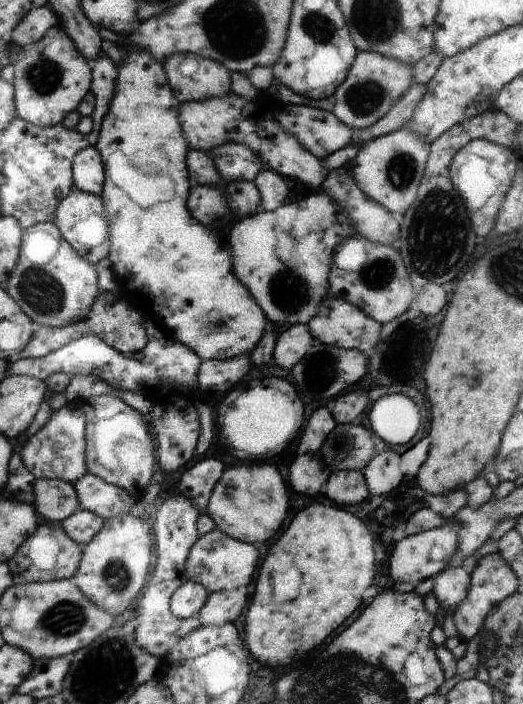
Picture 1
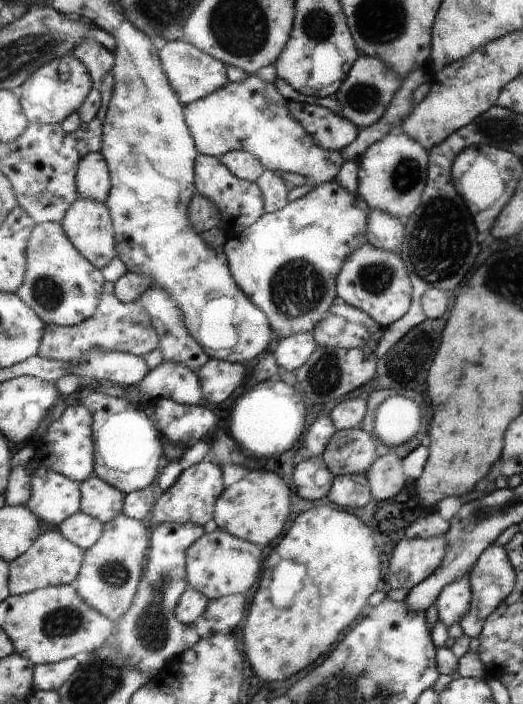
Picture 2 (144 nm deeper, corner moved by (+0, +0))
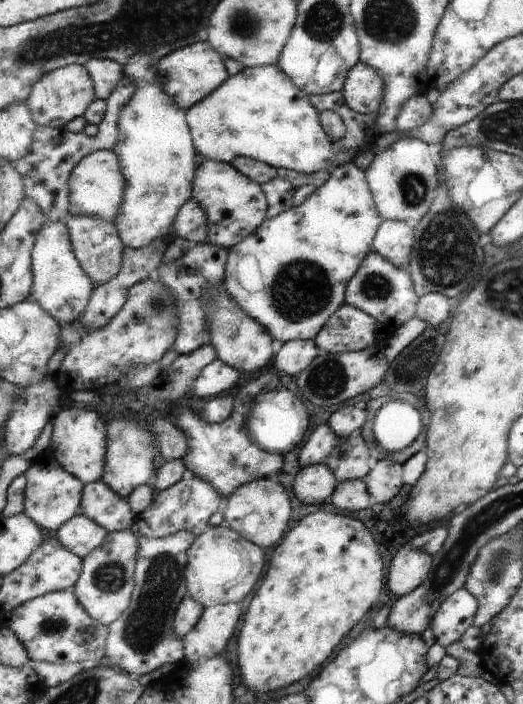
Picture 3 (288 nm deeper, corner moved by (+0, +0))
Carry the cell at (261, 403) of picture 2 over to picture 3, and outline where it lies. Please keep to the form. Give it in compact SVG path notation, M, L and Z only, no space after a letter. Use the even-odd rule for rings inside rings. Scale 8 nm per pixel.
M265 392L261 396L255 398L255 406L251 410L251 420L247 422L249 432L251 432L251 440L253 444L261 446L263 450L271 452L271 454L289 454L289 450L293 450L297 444L305 442L305 432L307 432L307 422L309 422L309 410L303 408L303 402L299 402L297 394L291 392Z

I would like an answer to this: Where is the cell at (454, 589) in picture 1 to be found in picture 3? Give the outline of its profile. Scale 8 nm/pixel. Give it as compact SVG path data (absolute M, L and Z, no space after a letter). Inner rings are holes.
M465 586L463 590L449 596L447 602L437 612L431 624L435 640L443 648L457 644L465 636L465 632L475 624L477 616L479 616L479 600Z

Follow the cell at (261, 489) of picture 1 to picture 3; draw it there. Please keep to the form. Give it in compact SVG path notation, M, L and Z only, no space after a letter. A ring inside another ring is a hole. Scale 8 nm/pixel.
M253 480L251 484L241 486L227 502L227 510L225 510L225 528L233 528L239 534L243 534L247 540L259 544L261 548L273 548L283 536L285 532L289 532L287 522L291 518L291 500L289 498L289 490L285 490L285 486L281 482L273 482L273 480Z

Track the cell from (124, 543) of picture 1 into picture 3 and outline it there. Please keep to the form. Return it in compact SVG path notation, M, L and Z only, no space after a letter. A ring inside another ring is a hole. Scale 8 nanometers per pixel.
M131 528L125 532L109 532L107 540L101 548L95 548L91 556L85 558L83 576L79 584L73 588L81 606L103 626L115 624L133 604L135 588L137 588L137 568L141 556L141 538L139 530Z

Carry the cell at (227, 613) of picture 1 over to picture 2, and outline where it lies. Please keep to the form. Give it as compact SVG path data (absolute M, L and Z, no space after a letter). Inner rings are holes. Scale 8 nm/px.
M245 592L237 596L227 596L219 600L211 600L207 612L203 614L203 620L197 620L197 628L201 636L211 636L215 632L233 632L239 622L243 620L249 602L253 600L257 592Z

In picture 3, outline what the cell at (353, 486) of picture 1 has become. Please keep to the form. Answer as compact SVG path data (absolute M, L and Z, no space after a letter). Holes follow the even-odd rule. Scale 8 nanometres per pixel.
M345 480L339 482L331 504L341 510L365 510L371 506L371 488L367 480Z

